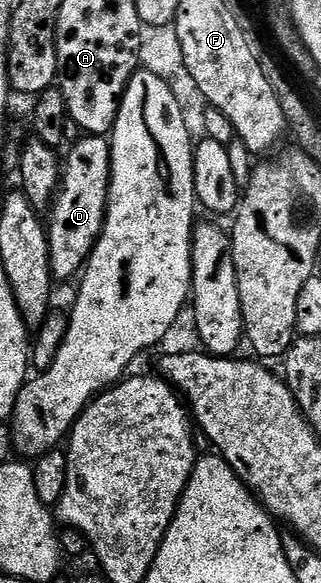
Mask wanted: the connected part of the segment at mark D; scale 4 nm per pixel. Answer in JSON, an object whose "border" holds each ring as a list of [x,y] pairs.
{"border":[[[80,136],[67,150],[68,155],[65,153],[62,158],[60,188],[50,207],[52,223],[49,221],[46,226],[49,268],[57,283],[67,278],[75,279],[92,255],[104,230],[104,218],[108,215],[108,189],[112,183],[112,147],[107,137]]]}

